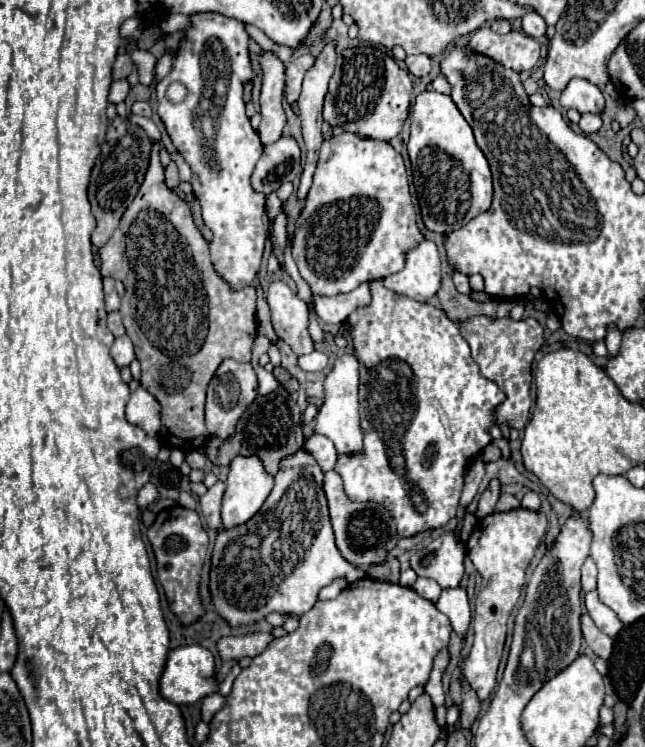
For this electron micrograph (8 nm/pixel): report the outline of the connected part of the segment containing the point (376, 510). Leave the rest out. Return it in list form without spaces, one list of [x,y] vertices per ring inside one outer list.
[[[334,470],[324,474],[324,494],[328,500],[330,520],[332,520],[332,528],[336,534],[336,546],[350,564],[354,564],[354,566],[376,564],[386,556],[386,552],[390,552],[398,544],[400,536],[396,534],[396,524],[394,524],[392,516],[388,514],[388,510],[374,502],[368,502],[368,504],[352,502],[344,494],[342,478]]]

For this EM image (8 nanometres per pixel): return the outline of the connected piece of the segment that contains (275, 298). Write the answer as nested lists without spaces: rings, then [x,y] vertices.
[[[272,282],[266,294],[272,314],[272,326],[280,340],[284,340],[294,354],[310,354],[314,342],[308,332],[308,304],[298,298],[284,282]]]

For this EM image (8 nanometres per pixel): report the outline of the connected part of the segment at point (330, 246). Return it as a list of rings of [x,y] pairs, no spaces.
[[[350,132],[324,140],[314,184],[308,192],[304,210],[296,220],[296,234],[292,240],[292,256],[310,290],[322,296],[336,296],[354,290],[362,282],[386,278],[402,270],[404,254],[422,240],[402,156],[388,142],[358,138]]]

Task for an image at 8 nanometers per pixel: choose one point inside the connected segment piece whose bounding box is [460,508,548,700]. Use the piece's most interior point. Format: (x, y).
(502, 544)

